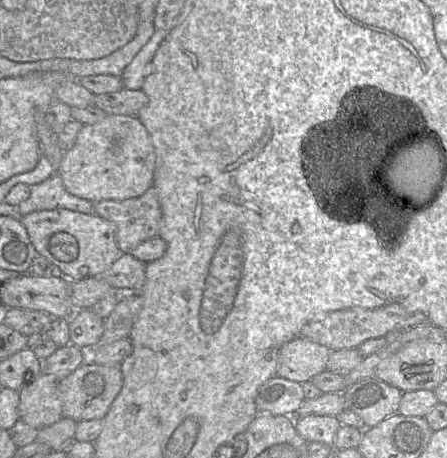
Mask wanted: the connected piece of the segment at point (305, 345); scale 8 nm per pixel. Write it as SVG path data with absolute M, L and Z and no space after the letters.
M296 337L282 346L278 356L277 376L305 383L326 370L331 353L328 347L303 337Z

